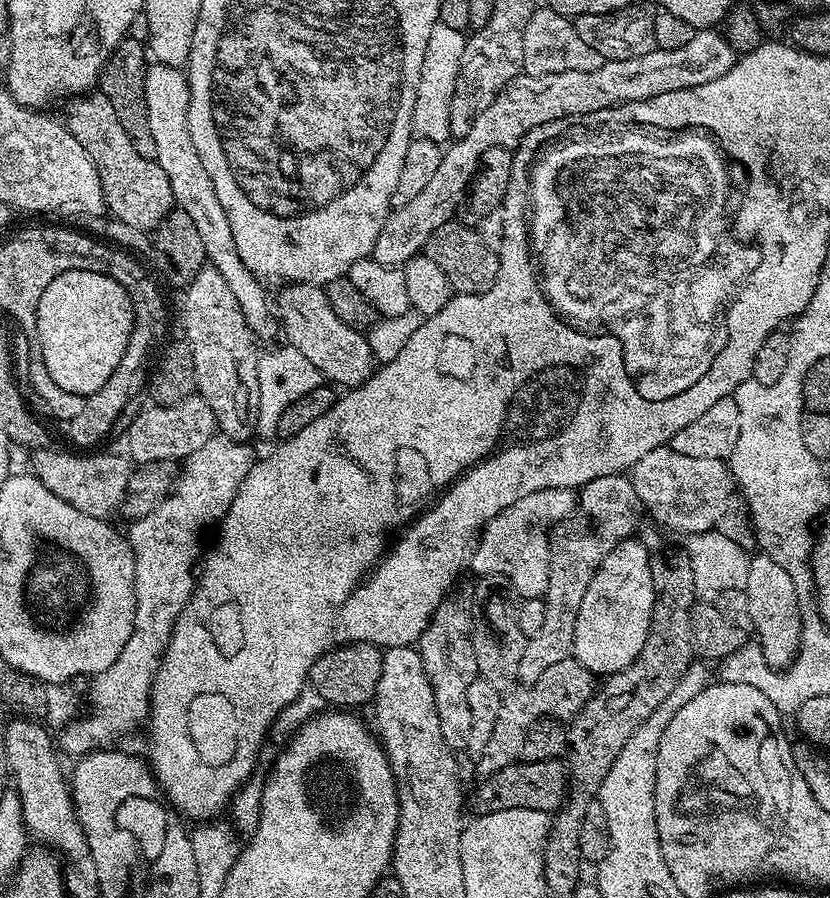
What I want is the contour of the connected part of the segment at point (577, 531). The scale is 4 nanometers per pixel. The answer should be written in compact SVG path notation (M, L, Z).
M627 475L594 478L579 489L572 513L553 524L548 534L550 550L550 578L542 597L546 615L538 634L528 637L526 650L522 650L522 662L517 677L524 684L533 684L554 662L562 662L572 656L574 646L574 622L578 622L578 606L590 586L590 578L598 570L602 558L614 550L623 540L633 539L636 523L642 517L642 505Z

